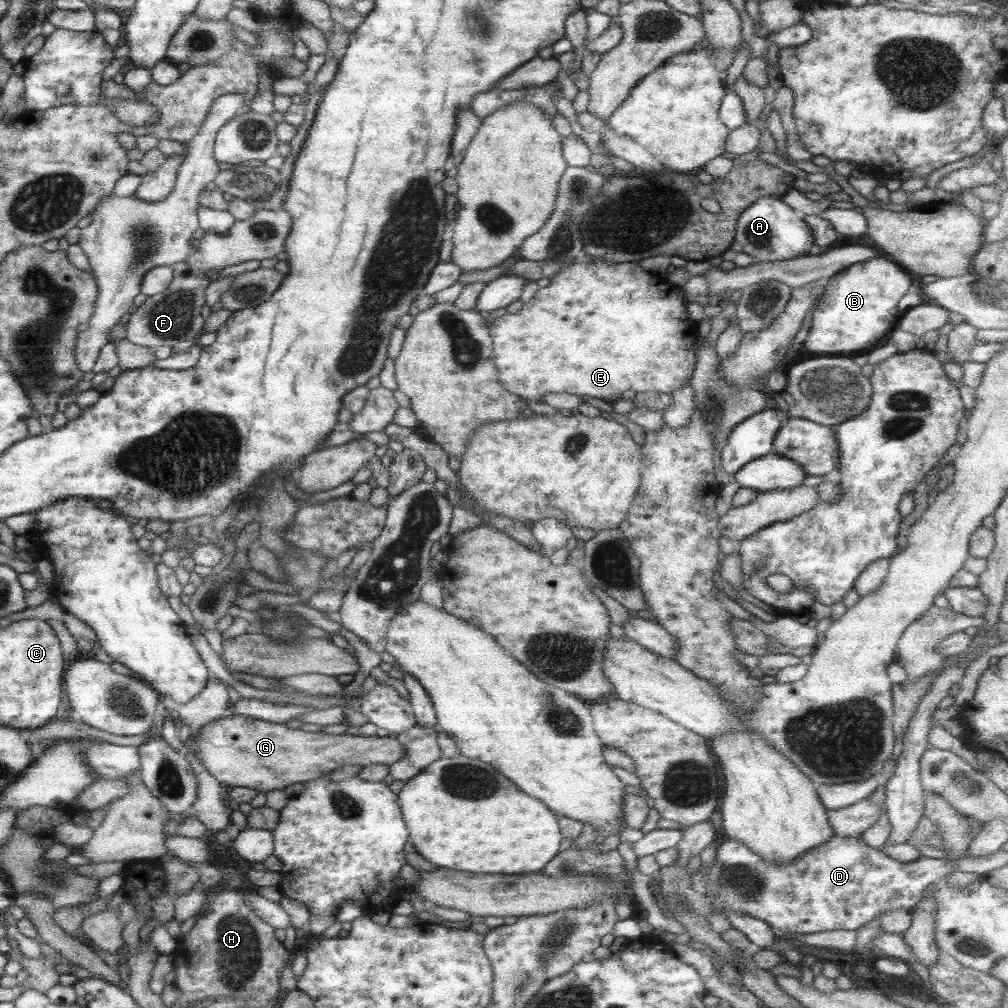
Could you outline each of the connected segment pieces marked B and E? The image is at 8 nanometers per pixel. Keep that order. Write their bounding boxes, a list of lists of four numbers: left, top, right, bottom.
[[802,258,911,354],[488,260,697,402]]

